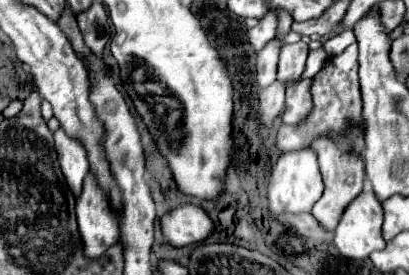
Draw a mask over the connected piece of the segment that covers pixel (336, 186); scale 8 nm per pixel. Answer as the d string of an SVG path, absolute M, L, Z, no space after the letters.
M315 137L309 145L309 149L313 149L317 153L319 159L319 169L323 175L323 183L325 183L325 193L323 197L313 205L311 215L319 221L319 225L329 233L337 227L345 207L361 193L363 189L363 179L365 179L365 169L363 169L363 159L355 153L343 153L333 141L323 139L323 137Z

